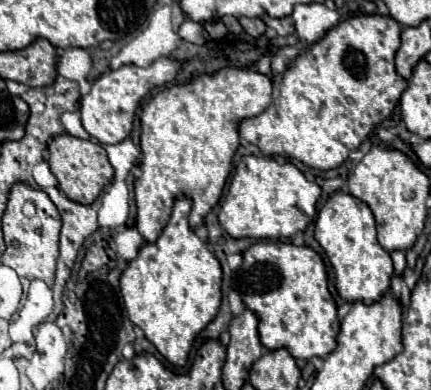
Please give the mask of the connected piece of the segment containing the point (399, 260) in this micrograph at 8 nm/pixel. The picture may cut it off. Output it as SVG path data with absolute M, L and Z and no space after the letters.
M395 250L392 253L390 253L393 266L394 266L394 274L395 276L399 276L402 274L404 269L406 268L406 256L405 252L400 250Z

